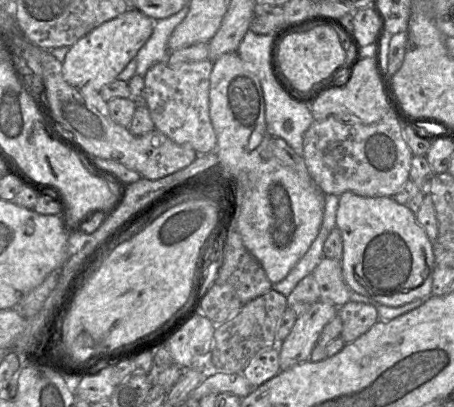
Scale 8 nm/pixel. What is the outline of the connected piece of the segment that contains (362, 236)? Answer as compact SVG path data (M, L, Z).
M347 191L339 196L336 228L342 236L342 275L351 291L388 307L400 307L432 295L435 269L433 243L408 207L398 204L391 197L363 197Z

